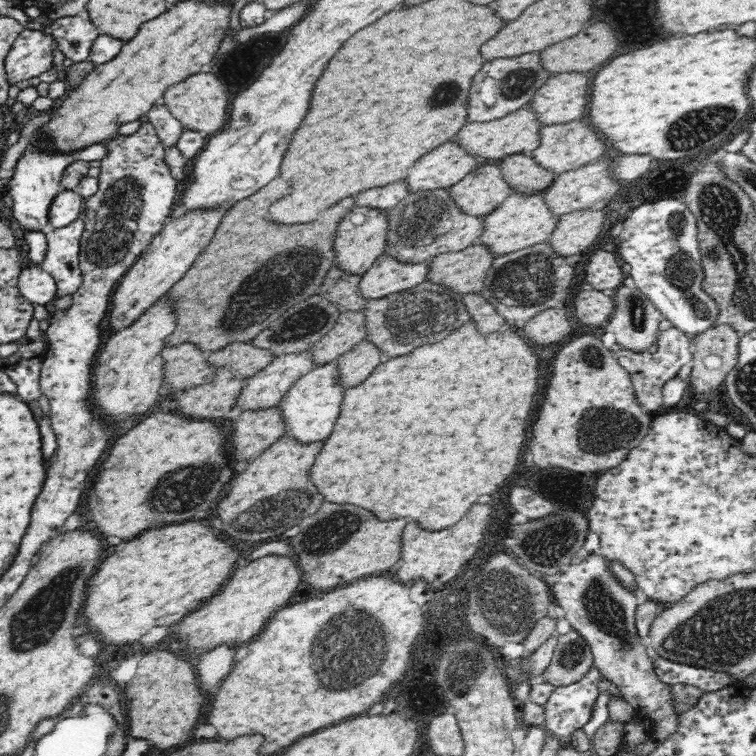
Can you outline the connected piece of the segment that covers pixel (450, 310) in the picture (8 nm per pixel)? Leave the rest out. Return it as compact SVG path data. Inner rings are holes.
M427 279L422 284L408 288L406 292L369 300L364 308L368 319L368 339L376 341L386 357L402 356L423 344L444 340L449 333L473 320L468 305L464 303L464 296L452 284Z

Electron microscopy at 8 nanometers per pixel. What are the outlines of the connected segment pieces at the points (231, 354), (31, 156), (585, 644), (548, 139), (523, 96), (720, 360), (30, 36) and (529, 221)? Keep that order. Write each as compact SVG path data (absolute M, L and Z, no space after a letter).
M233 340L219 349L208 351L208 359L214 366L232 365L244 378L264 368L274 357L272 349L242 340Z
M26 149L21 156L16 172L9 183L9 191L12 195L12 218L14 225L20 233L42 232L45 235L52 228L50 226L50 206L54 204L54 198L63 191L61 178L65 168L74 162L71 158L51 158L41 152L33 152Z
M572 628L566 634L557 634L557 646L550 666L544 672L544 682L556 687L582 680L596 668L590 641Z
M578 117L574 120L545 125L542 128L542 144L533 151L533 154L536 161L540 161L542 165L559 174L600 159L606 148L608 138L604 133L596 130L588 118Z
M542 50L518 53L518 56L498 57L486 62L482 72L474 78L474 88L470 92L468 114L470 121L494 120L521 106L530 105L538 90L554 74L544 65Z
M718 324L692 345L694 372L690 376L695 396L705 399L708 390L724 383L738 364L742 334L734 326Z
M28 29L21 32L4 57L7 84L14 86L22 80L32 80L52 68L54 48L50 34Z
M547 189L535 192L514 191L496 210L486 215L488 226L480 241L488 243L496 254L506 254L521 248L545 241L558 230L560 224L560 213L554 211L554 207L546 197Z

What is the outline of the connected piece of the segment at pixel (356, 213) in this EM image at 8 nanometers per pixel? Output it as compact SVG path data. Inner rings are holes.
M357 205L342 220L336 238L336 262L353 274L365 274L377 258L385 255L390 238L390 208Z

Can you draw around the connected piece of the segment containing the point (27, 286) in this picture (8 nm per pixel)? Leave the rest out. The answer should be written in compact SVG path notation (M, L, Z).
M30 265L19 281L21 294L32 304L48 306L59 298L57 283L46 269Z

